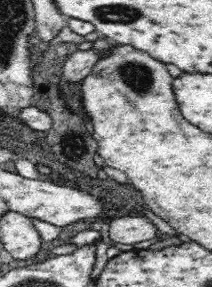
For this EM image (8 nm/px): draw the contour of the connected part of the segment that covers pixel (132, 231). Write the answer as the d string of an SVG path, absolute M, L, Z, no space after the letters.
M144 214L115 218L109 223L109 240L118 244L145 246L159 238L160 232Z

